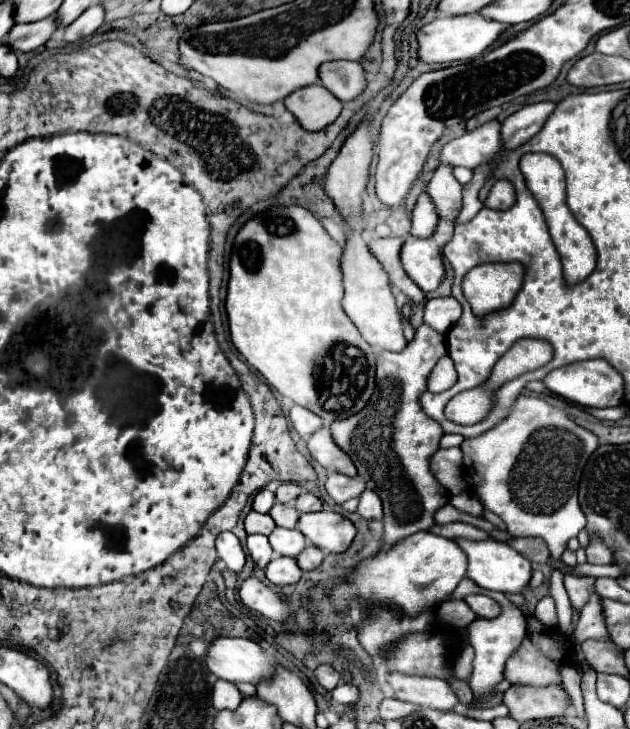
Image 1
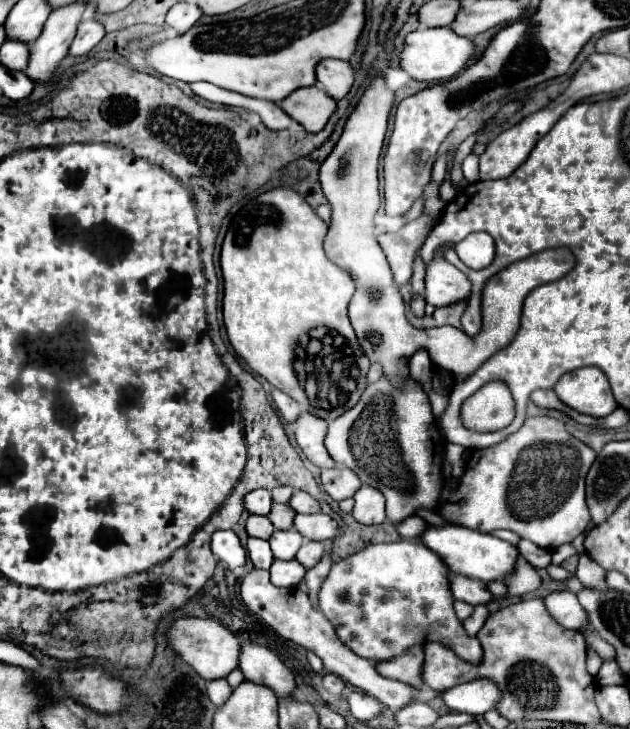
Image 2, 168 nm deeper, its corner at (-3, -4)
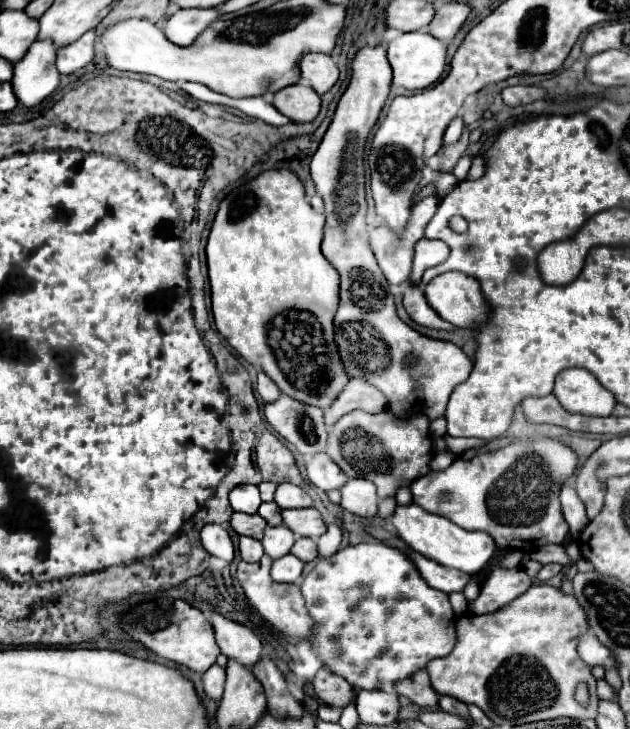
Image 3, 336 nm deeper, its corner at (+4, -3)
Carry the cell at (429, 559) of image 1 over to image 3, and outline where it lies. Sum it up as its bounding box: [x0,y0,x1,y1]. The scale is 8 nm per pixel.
[300,542,458,690]

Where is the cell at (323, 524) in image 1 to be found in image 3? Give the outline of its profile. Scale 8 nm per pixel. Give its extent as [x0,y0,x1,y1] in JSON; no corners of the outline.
[282,508,326,538]

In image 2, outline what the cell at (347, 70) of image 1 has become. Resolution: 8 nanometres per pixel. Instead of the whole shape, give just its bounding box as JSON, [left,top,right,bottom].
[315,59,355,101]

